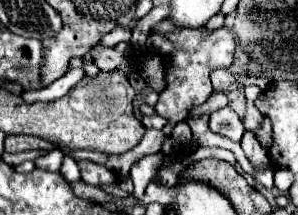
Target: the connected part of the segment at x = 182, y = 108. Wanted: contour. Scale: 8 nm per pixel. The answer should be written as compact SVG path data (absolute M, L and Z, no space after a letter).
M167 21L157 23L153 27L153 31L165 33L167 39L171 39L175 43L175 51L171 55L163 57L167 87L159 95L159 101L155 105L157 115L169 117L169 125L163 131L167 133L167 137L171 137L171 129L175 127L175 123L187 119L187 109L191 105L199 105L209 99L209 95L213 91L211 81L209 81L209 73L213 69L226 69L232 64L235 37L229 29L217 29L211 35L203 35L201 29L177 29Z

